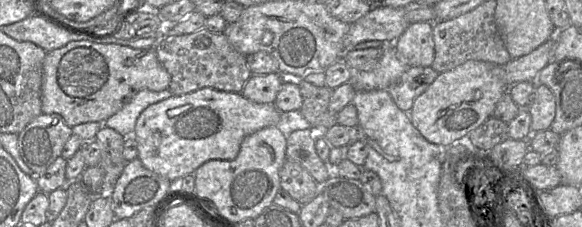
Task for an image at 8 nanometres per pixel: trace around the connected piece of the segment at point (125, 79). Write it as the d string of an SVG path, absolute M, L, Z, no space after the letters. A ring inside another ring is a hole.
M88 39L71 41L46 54L43 63L42 113L59 114L70 127L86 122L105 122L139 91L163 91L169 88L170 82L171 76L159 62L154 48L135 49L116 43L96 43Z

